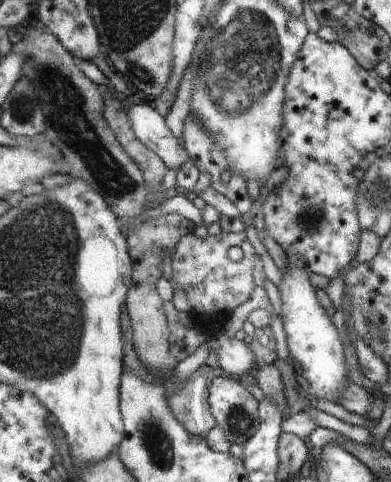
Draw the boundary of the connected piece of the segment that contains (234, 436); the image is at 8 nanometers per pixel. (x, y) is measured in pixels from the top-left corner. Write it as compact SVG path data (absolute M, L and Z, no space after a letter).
M229 375L215 376L208 389L207 401L214 415L216 425L224 431L230 444L243 445L258 432L260 420L258 420L258 400L248 394L241 382L230 378Z

